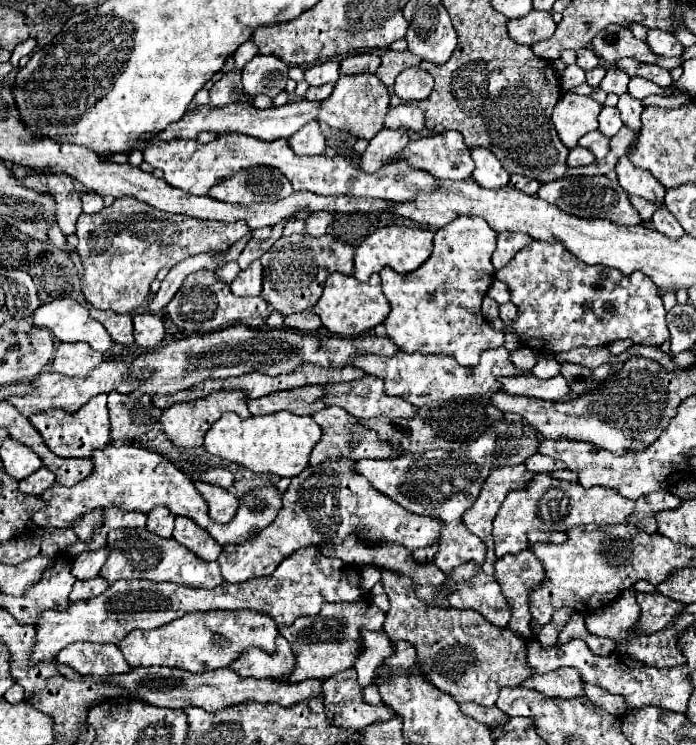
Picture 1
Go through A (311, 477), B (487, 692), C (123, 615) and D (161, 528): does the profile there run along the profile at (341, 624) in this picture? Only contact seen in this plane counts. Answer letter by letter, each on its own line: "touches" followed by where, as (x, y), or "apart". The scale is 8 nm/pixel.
A: apart
B: touches (384, 621)
C: touches (320, 609)
D: apart

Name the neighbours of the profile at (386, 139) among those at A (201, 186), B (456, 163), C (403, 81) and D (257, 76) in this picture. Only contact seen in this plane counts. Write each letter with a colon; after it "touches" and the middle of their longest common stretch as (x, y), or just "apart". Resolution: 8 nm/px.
A: touches (379, 168)
B: touches (405, 146)
C: apart
D: apart

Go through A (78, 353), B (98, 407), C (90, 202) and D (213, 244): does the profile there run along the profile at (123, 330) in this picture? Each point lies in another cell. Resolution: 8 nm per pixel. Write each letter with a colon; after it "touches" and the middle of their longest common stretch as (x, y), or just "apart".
A: apart
B: apart
C: apart
D: touches (110, 309)

